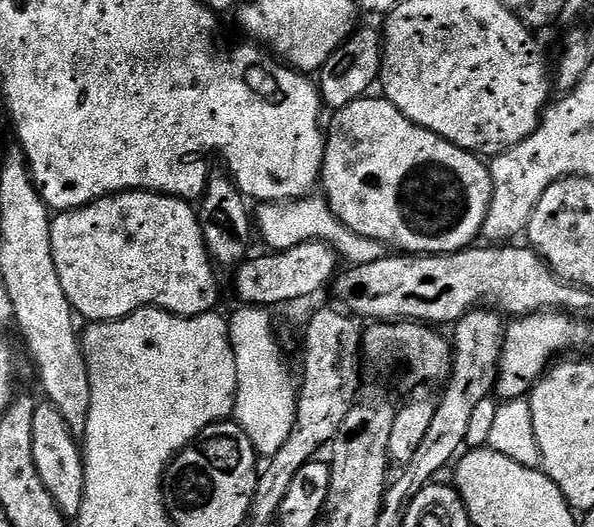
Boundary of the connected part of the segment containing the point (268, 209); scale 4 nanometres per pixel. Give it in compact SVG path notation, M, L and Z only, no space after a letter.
M321 196L298 198L295 202L267 202L258 205L255 210L255 228L259 238L266 242L273 252L290 250L304 242L327 242L346 263L362 266L375 264L387 256L387 247L379 240L360 238L351 228L337 219L335 212L329 210L329 204Z

